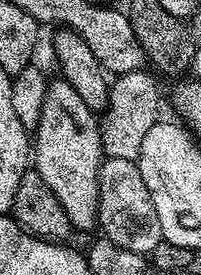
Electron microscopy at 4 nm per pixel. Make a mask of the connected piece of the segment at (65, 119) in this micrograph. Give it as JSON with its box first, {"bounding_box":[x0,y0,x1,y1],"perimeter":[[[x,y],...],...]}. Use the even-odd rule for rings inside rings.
{"bounding_box":[32,81,100,228],"perimeter":[[[65,81],[49,84],[44,97],[44,109],[36,130],[32,135],[32,167],[44,177],[44,181],[56,193],[56,201],[64,205],[68,213],[71,228],[98,227],[98,168],[100,166],[100,119],[91,112],[89,107],[83,107],[80,93],[72,89]]]}

